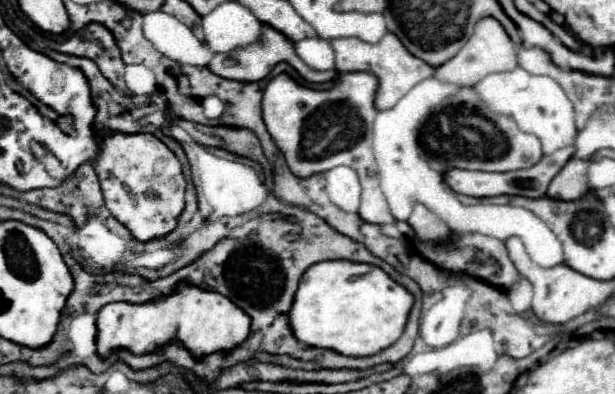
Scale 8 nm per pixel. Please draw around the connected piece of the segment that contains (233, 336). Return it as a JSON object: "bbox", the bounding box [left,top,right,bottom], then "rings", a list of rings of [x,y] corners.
{"bbox":[97,284,249,360],"rings":[[[181,284],[173,294],[163,300],[133,306],[127,302],[105,304],[97,314],[97,354],[107,358],[113,350],[129,350],[133,354],[159,352],[171,342],[181,344],[195,360],[207,354],[231,352],[241,346],[249,336],[249,316],[233,306],[229,298]]]}

